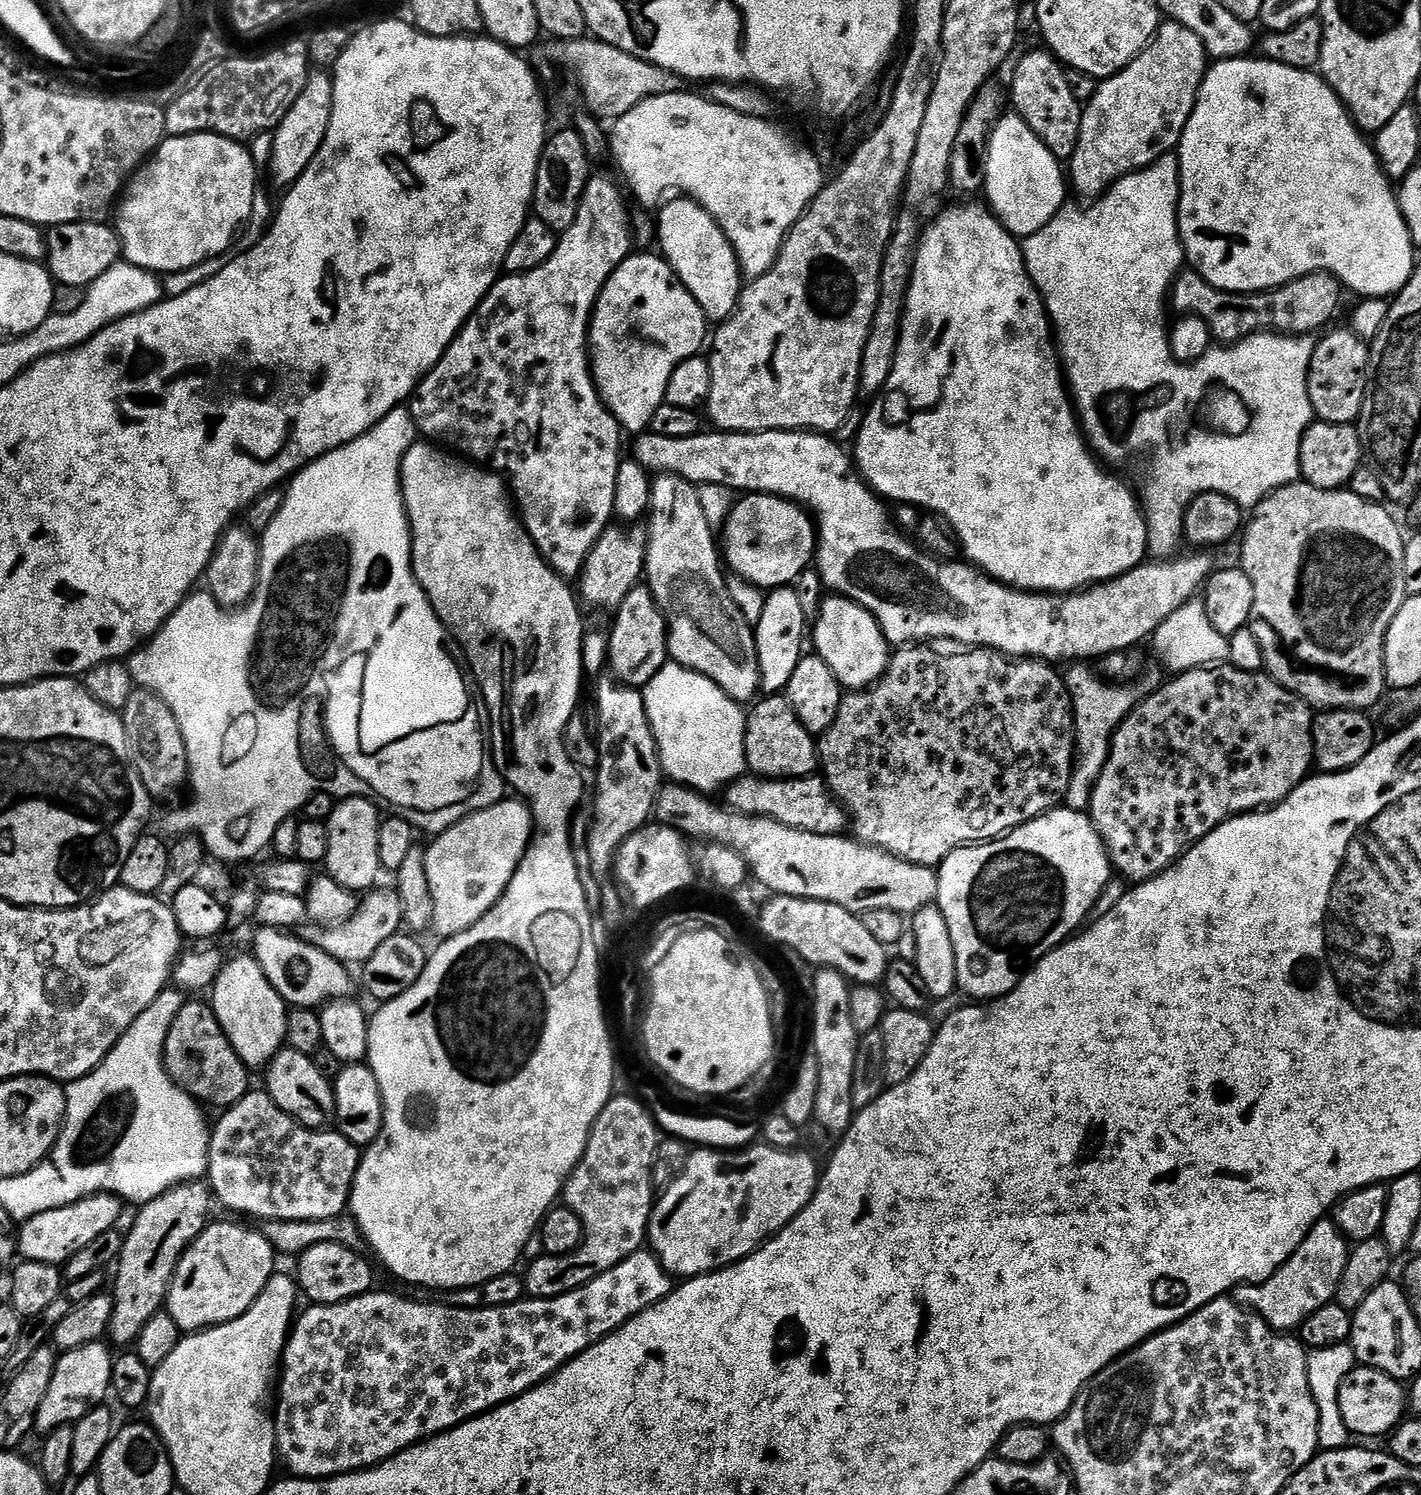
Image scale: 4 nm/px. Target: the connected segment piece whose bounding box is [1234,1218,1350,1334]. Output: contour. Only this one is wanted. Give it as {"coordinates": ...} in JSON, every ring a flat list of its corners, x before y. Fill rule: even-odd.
{"coordinates":[[1335,1219,1319,1220,1308,1231,1308,1237,1298,1246,1296,1253,1269,1280,1260,1284,1240,1284,1234,1289,1234,1299,1240,1307,1261,1316,1277,1332,1291,1333,1299,1329,1300,1324,1314,1314,1314,1310,1335,1301,1349,1251,1349,1241]]}

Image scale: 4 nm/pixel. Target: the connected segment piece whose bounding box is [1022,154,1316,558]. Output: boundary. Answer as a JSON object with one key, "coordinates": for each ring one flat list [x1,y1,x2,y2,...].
{"coordinates":[[1169,154,1158,158,1150,166,1146,166,1137,172,1126,174,1121,180,1116,181,1103,196,1091,201,1088,208,1071,208,1065,206,1061,208,1059,214,1049,222,1046,226,1042,226,1042,230,1038,230,1034,234,1023,237,1022,247,1024,249,1024,261,1026,262,1026,270,1030,274,1030,278,1035,282,1037,290,1044,298,1044,307,1048,309,1048,318,1052,321,1054,329,1054,339,1058,345,1060,354,1060,362,1064,369,1068,391,1072,397,1072,402,1076,410,1077,417,1082,425,1082,431,1086,437,1087,443,1090,445,1091,451,1097,457,1103,458,1105,456,1108,460,1132,460,1135,456,1145,456,1148,459,1148,481,1144,484,1144,496,1142,492,1142,507,1144,509,1144,519,1148,522,1148,551,1156,558,1171,558,1177,555,1179,544,1184,540,1184,515,1190,506,1190,502,1198,494,1203,492,1221,492,1226,494,1226,498,1237,500,1241,506,1255,506,1260,501,1265,500,1268,495,1274,490,1278,490,1287,484,1295,484,1301,479,1300,474,1300,443,1306,431,1314,422,1312,414,1312,407,1310,406,1310,394,1308,393,1308,367,1310,366,1310,358,1316,349,1316,340,1312,336,1285,336,1278,332,1255,332,1253,336,1245,336,1244,339,1236,341,1234,344,1224,344,1223,346,1213,346,1209,348,1206,354,1202,354,1202,358,1191,362,1183,360,1176,360,1172,357,1172,351,1168,345,1168,334,1170,331,1169,325,1164,324,1164,304,1166,308,1166,301,1170,296,1170,289,1177,276,1180,275,1182,269,1186,264,1186,257,1184,255,1184,244,1180,240,1180,162,1175,155]]}

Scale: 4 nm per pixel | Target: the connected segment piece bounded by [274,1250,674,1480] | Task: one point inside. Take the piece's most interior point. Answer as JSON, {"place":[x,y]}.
{"place":[361,1381]}

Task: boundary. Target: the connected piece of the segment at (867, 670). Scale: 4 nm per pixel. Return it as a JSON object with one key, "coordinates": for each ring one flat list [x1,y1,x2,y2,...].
{"coordinates":[[829,595,827,599,821,603,820,612,815,618,814,627,811,629,810,640,816,643,814,648,815,655,820,656,826,662,826,666,830,666,830,670,834,670,834,674,838,678,838,682,848,690,863,690,872,687,880,675,888,668,890,659,890,645,888,639,884,636,880,623,876,621,876,617,872,616,862,606,858,606,852,600,848,600,845,596]]}

